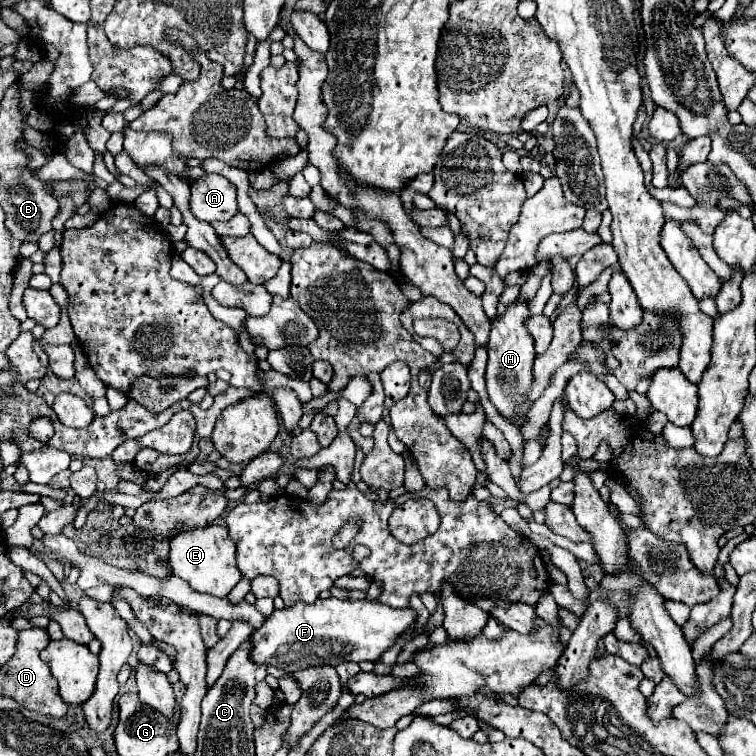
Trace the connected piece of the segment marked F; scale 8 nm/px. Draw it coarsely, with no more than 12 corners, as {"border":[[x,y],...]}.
{"border":[[376,600],[274,610],[250,660],[376,662],[416,618]]}

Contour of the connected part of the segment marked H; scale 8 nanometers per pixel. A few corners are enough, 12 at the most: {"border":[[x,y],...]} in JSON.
{"border":[[526,304],[492,322],[486,388],[516,420],[532,386]]}

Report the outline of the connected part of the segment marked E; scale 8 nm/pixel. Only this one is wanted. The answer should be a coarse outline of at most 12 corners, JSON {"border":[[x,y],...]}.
{"border":[[226,526],[176,534],[174,576],[226,598],[242,580]]}

